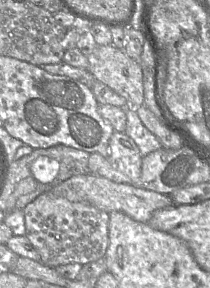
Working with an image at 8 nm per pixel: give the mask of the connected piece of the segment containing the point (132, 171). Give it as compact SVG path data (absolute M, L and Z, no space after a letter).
M114 131L109 139L110 155L104 157L91 153L88 160L89 173L104 177L116 183L137 186L141 177L142 156L135 142L124 133Z

